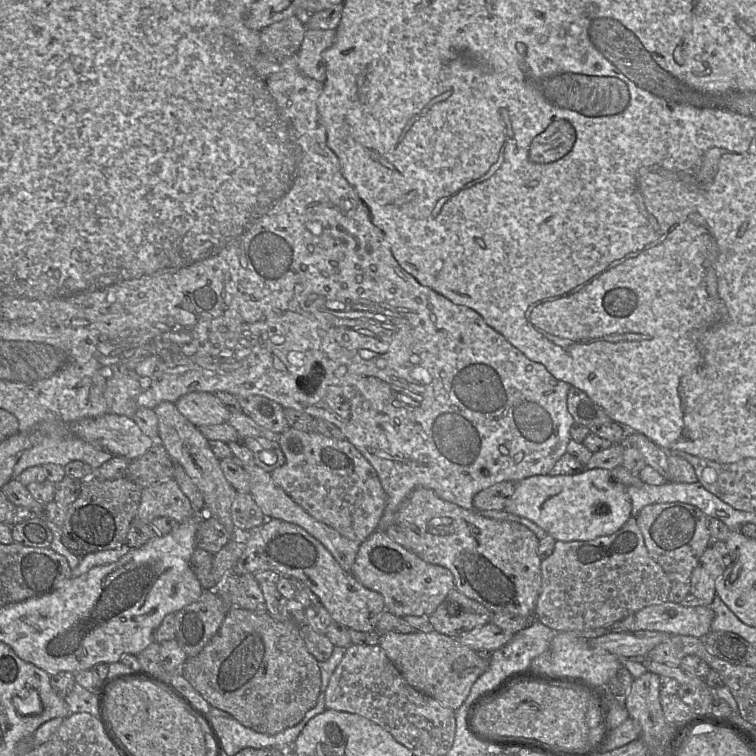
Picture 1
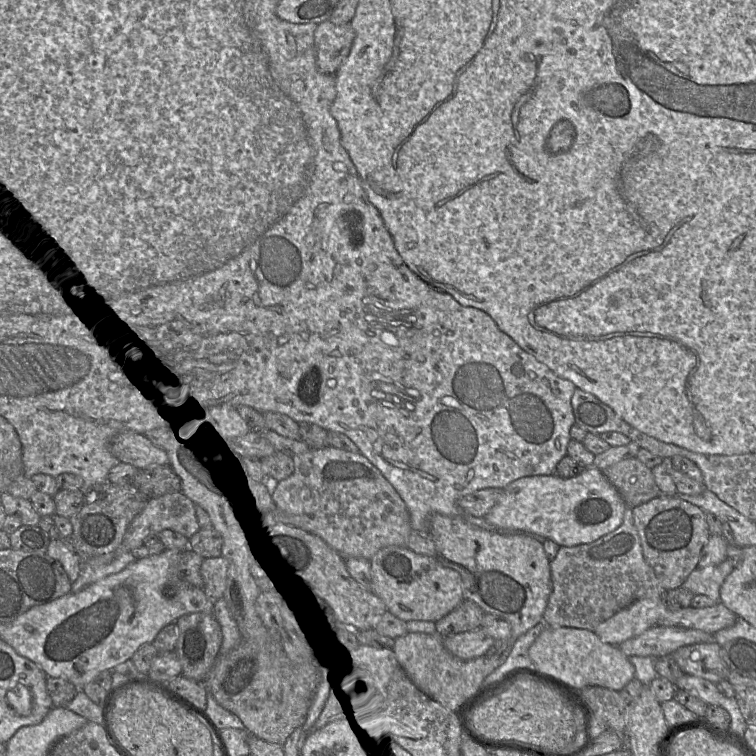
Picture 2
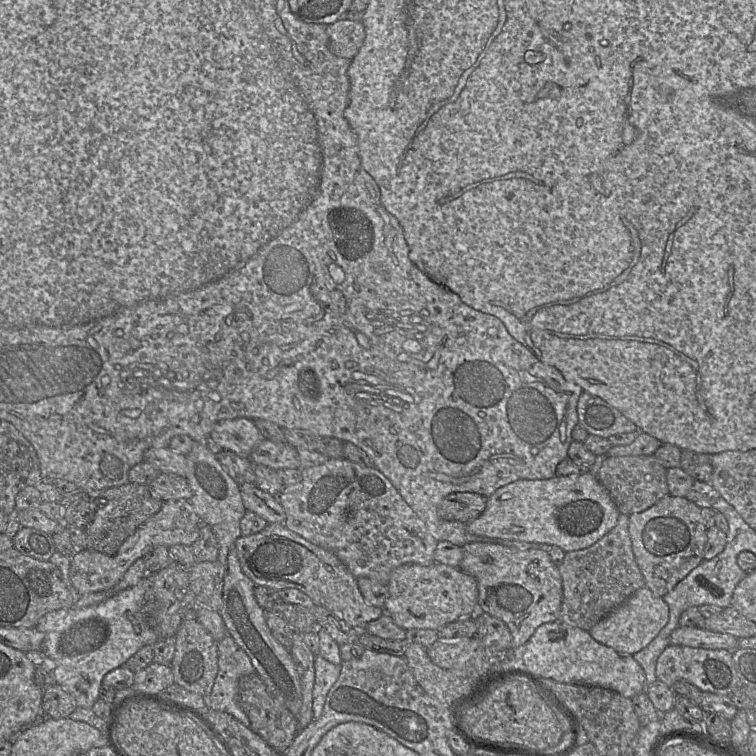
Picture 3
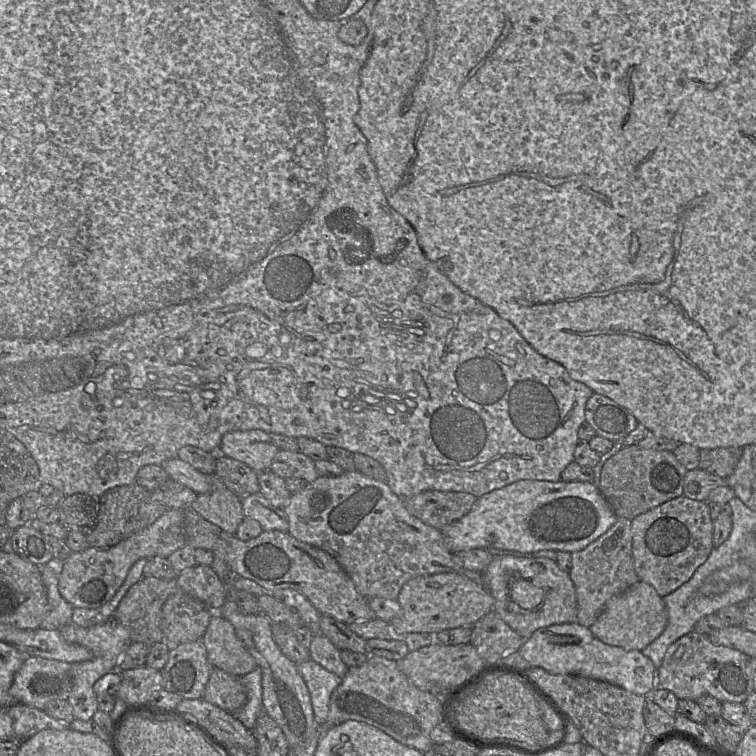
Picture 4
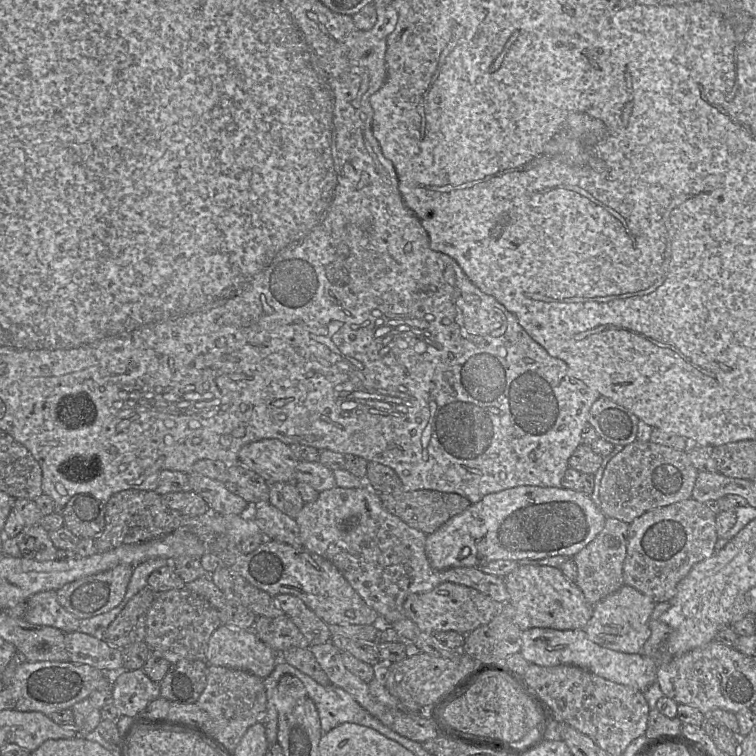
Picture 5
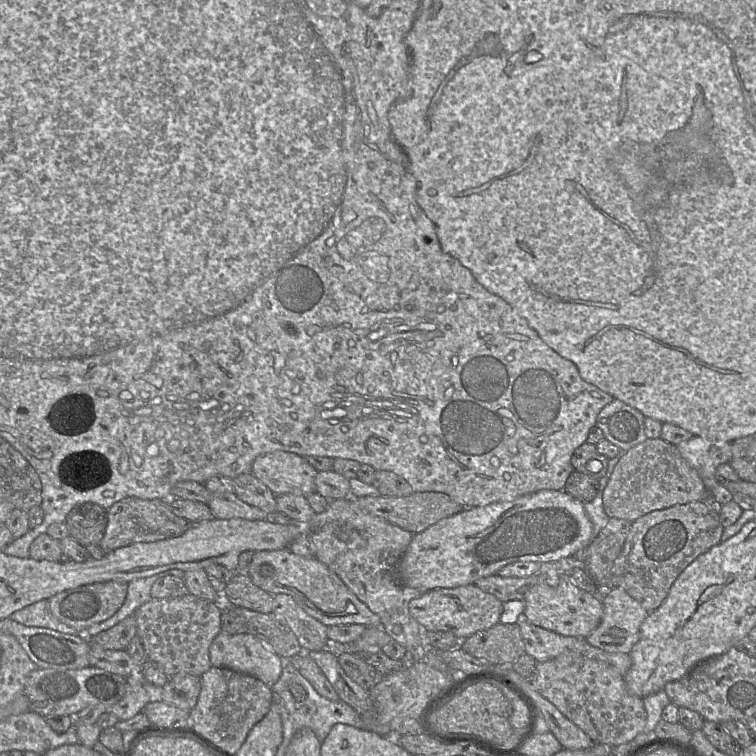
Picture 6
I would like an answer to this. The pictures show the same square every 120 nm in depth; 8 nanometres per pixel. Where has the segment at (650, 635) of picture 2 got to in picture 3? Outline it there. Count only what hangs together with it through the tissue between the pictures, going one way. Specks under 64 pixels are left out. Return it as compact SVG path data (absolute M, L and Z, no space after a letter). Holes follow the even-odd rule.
M679 626L671 633L670 644L703 649L726 649L731 653L739 648L738 638L733 635L686 626Z

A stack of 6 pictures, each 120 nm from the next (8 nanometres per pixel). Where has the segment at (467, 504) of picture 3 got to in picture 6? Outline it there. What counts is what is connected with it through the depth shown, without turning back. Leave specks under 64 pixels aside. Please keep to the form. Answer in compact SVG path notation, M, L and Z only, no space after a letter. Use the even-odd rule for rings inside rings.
M414 492L405 497L363 496L355 497L357 504L365 511L381 517L412 534L420 533L443 518L455 515L465 509L441 492Z

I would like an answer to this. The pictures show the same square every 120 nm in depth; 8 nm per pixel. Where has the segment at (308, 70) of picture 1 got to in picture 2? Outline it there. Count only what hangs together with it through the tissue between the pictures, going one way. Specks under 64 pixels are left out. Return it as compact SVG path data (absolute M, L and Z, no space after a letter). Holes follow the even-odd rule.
M329 20L317 25L314 33L316 63L325 74L335 74L349 55L355 39L350 23L336 25Z

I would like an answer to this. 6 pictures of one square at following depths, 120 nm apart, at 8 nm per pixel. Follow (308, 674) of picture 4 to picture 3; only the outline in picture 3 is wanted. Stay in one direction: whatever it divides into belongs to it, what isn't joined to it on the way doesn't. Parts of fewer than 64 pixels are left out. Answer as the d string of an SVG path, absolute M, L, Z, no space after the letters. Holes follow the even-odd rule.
M320 655L315 656L315 680L312 692L313 721L321 718L326 696L340 675L341 665L336 665Z

